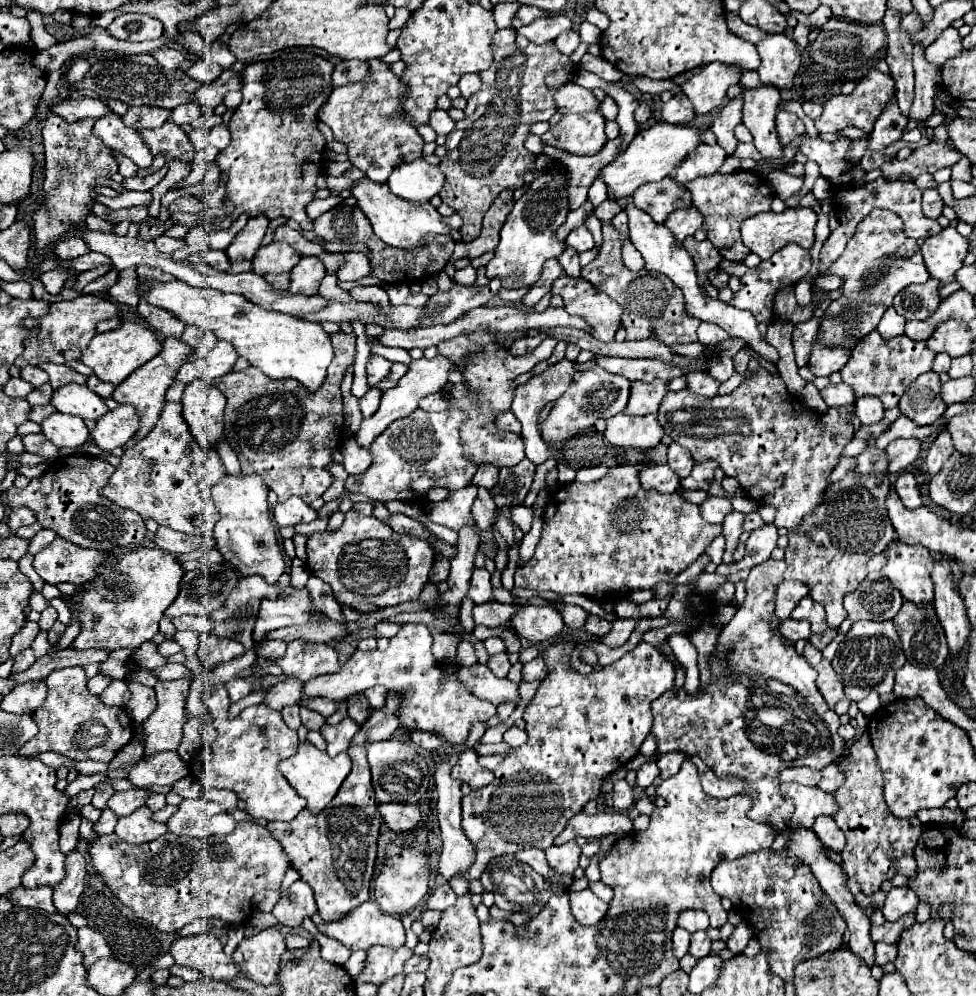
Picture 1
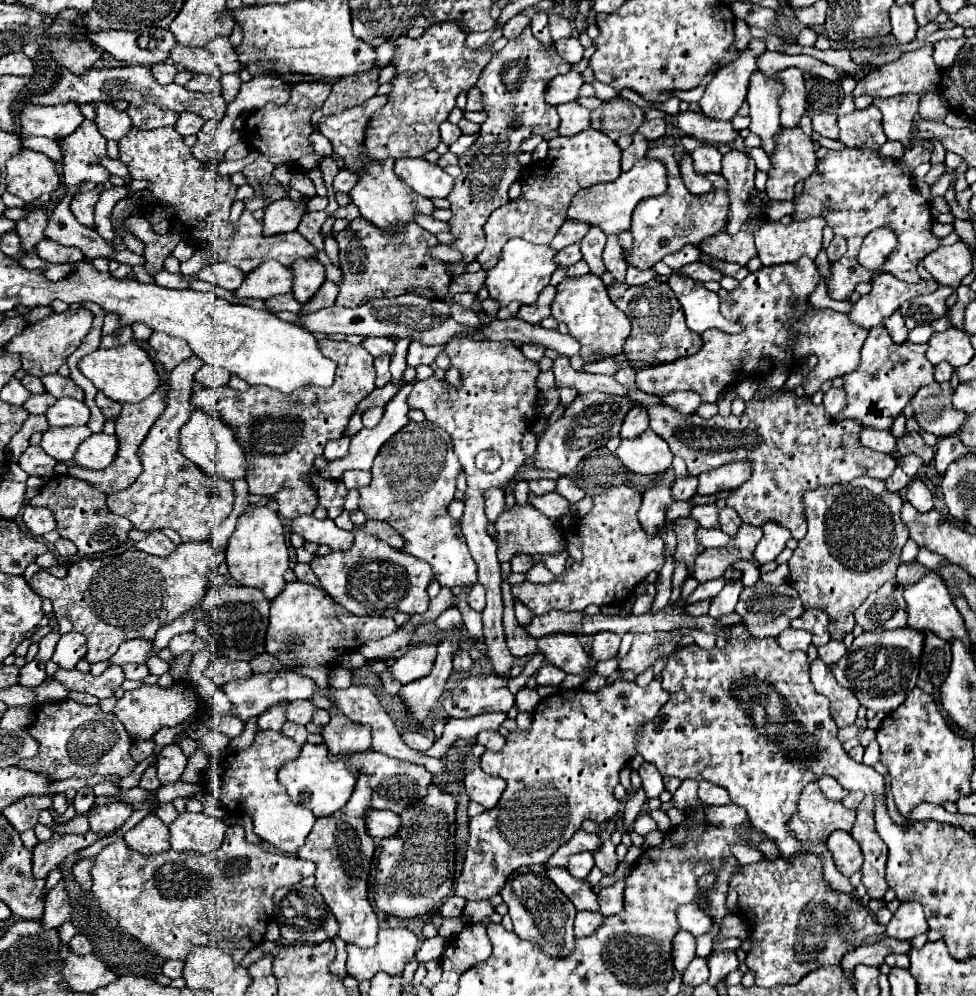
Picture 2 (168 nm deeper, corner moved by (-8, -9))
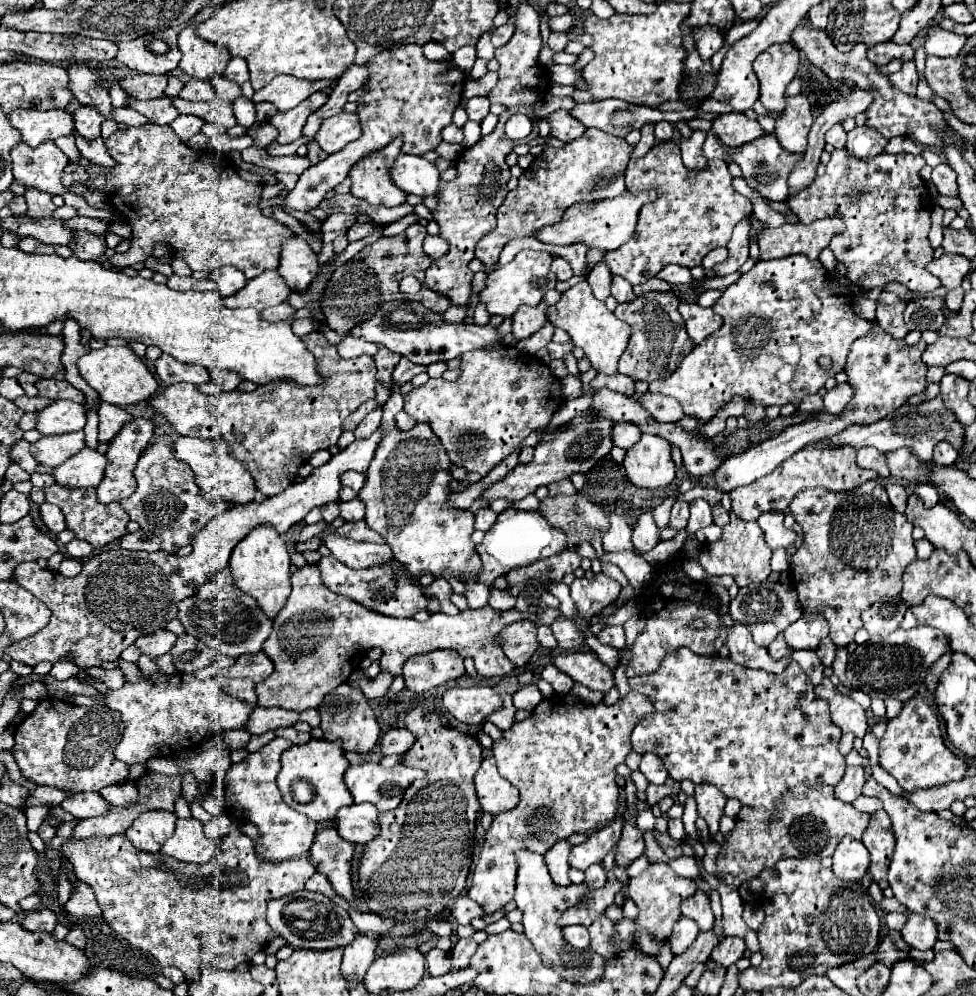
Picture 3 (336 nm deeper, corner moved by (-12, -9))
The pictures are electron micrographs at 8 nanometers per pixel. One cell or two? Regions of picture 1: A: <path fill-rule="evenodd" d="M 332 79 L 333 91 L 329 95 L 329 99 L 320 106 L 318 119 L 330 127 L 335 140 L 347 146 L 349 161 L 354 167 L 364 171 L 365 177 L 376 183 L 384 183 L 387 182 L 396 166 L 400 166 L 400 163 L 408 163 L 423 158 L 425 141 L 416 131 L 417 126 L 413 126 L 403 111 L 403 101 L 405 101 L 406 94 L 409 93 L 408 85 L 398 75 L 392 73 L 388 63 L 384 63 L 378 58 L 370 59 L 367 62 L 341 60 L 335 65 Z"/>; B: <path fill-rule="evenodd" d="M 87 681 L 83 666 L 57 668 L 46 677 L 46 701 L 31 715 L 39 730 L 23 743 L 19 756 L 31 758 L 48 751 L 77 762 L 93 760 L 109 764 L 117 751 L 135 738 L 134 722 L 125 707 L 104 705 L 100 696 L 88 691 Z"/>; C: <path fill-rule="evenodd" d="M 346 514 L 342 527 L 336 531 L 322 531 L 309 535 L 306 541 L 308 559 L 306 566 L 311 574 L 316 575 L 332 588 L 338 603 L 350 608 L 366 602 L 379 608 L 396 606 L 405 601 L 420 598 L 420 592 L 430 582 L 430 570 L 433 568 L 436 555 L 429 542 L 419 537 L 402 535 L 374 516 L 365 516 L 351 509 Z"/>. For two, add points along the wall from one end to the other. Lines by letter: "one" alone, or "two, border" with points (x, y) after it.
A: two, border (367, 62), (368, 67), (362, 78), (333, 88)
B: one
C: one

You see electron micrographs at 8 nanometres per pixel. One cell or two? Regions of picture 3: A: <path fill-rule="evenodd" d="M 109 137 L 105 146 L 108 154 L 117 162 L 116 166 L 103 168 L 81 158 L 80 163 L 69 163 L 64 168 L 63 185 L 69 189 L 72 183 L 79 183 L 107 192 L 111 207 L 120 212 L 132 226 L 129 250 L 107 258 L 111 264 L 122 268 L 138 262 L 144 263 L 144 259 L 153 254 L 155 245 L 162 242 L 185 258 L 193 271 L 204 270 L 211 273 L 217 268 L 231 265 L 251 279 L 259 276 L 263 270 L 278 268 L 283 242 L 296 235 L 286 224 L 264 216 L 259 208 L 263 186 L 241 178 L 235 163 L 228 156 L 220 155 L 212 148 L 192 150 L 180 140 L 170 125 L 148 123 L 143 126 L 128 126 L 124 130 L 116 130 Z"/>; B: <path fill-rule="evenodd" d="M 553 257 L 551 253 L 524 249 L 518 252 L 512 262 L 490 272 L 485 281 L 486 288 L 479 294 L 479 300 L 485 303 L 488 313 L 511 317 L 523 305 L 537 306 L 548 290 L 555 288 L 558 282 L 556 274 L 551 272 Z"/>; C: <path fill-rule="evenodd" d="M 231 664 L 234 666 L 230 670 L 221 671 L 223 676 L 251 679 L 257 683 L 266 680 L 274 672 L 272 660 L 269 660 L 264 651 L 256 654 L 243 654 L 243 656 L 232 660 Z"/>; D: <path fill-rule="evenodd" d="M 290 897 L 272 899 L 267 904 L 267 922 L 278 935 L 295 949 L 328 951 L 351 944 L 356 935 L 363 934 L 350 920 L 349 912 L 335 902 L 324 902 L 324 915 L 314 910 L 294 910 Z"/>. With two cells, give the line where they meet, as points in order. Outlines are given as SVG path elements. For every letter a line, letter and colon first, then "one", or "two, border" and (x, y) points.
A: one
B: one
C: one
D: one

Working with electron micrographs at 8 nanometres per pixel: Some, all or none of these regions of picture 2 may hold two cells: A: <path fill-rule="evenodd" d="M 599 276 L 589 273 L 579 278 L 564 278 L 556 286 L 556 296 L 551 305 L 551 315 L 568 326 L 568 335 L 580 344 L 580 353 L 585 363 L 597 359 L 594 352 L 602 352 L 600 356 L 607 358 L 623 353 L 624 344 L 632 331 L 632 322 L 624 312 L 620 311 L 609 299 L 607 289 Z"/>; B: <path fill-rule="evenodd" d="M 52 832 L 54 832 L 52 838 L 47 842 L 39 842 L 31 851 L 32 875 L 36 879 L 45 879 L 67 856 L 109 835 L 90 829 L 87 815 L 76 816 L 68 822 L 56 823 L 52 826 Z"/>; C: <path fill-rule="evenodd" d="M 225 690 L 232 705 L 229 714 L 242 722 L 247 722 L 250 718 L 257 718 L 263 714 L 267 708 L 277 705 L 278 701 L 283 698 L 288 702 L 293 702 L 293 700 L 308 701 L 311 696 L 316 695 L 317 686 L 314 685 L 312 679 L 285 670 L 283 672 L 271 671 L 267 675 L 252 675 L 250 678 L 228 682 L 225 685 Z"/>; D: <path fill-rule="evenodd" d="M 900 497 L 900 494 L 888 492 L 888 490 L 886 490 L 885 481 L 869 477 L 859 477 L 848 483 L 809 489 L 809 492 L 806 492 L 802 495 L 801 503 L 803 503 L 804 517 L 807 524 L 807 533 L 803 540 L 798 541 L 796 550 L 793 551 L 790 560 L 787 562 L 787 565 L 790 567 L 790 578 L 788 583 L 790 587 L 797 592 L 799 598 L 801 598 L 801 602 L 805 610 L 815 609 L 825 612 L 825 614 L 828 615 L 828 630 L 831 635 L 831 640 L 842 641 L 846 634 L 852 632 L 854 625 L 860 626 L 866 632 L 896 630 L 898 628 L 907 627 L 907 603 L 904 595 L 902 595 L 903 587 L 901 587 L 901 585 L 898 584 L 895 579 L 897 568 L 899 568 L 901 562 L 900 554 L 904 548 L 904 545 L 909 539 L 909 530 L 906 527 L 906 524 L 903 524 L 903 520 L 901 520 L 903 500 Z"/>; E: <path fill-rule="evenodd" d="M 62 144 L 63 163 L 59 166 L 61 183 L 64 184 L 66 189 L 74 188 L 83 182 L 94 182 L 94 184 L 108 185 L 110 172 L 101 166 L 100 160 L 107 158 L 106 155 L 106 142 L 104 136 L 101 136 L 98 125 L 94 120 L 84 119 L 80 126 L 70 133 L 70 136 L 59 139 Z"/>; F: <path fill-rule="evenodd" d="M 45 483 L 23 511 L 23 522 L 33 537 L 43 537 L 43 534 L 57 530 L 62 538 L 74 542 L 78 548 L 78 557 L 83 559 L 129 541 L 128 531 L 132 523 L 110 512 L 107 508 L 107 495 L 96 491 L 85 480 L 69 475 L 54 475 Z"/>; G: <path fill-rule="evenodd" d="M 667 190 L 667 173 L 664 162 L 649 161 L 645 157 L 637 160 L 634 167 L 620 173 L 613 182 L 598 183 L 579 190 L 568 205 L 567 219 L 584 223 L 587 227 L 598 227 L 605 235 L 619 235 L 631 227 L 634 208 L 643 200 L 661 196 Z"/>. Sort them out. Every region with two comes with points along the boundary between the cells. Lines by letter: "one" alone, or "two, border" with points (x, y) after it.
A: one
B: two, border (89, 829), (80, 833), (54, 833)
C: one
D: two, border (895, 579), (890, 579), (883, 583), (854, 611), (853, 617), (856, 624)
E: one
F: two, border (29, 505), (46, 507), (53, 514), (57, 529)
G: one

